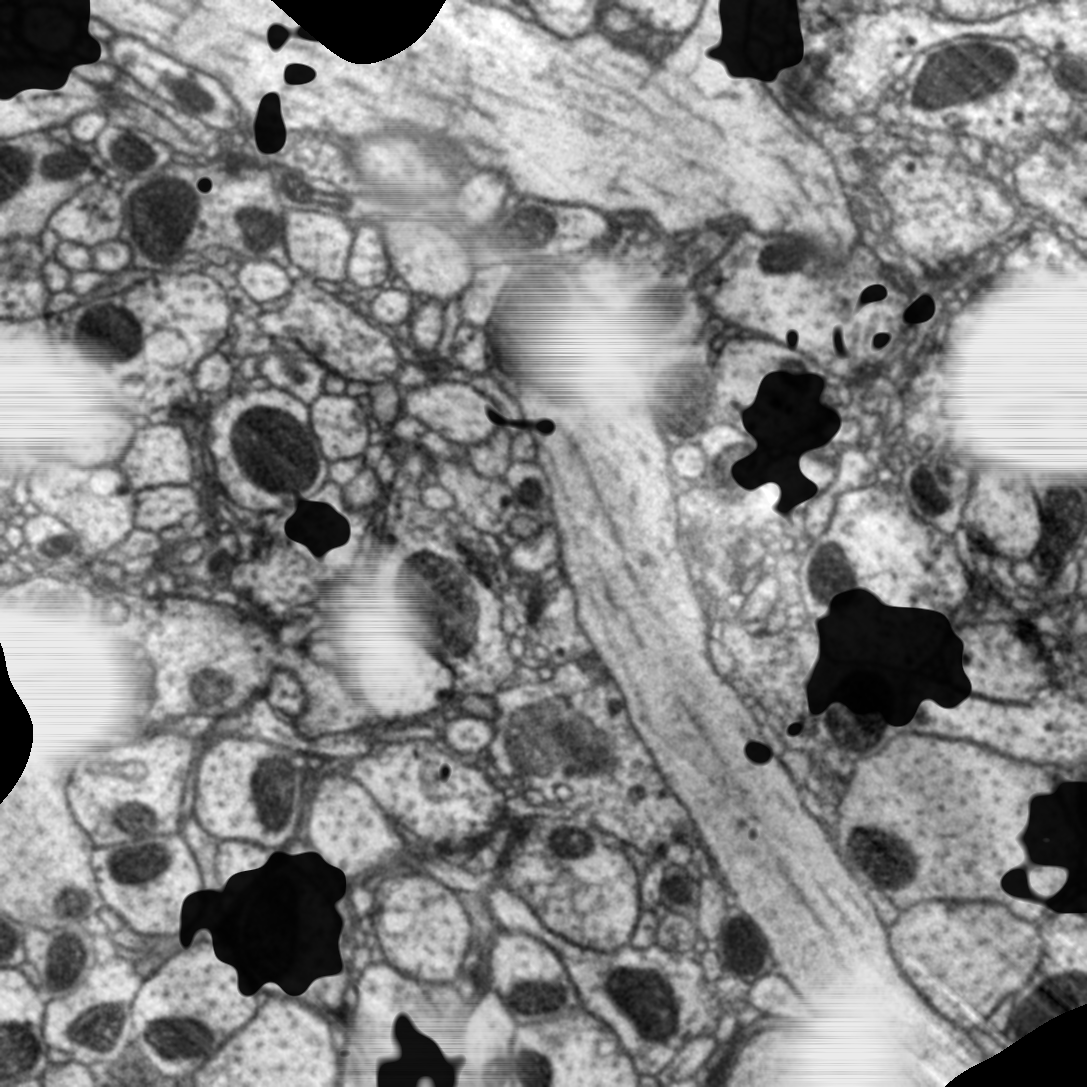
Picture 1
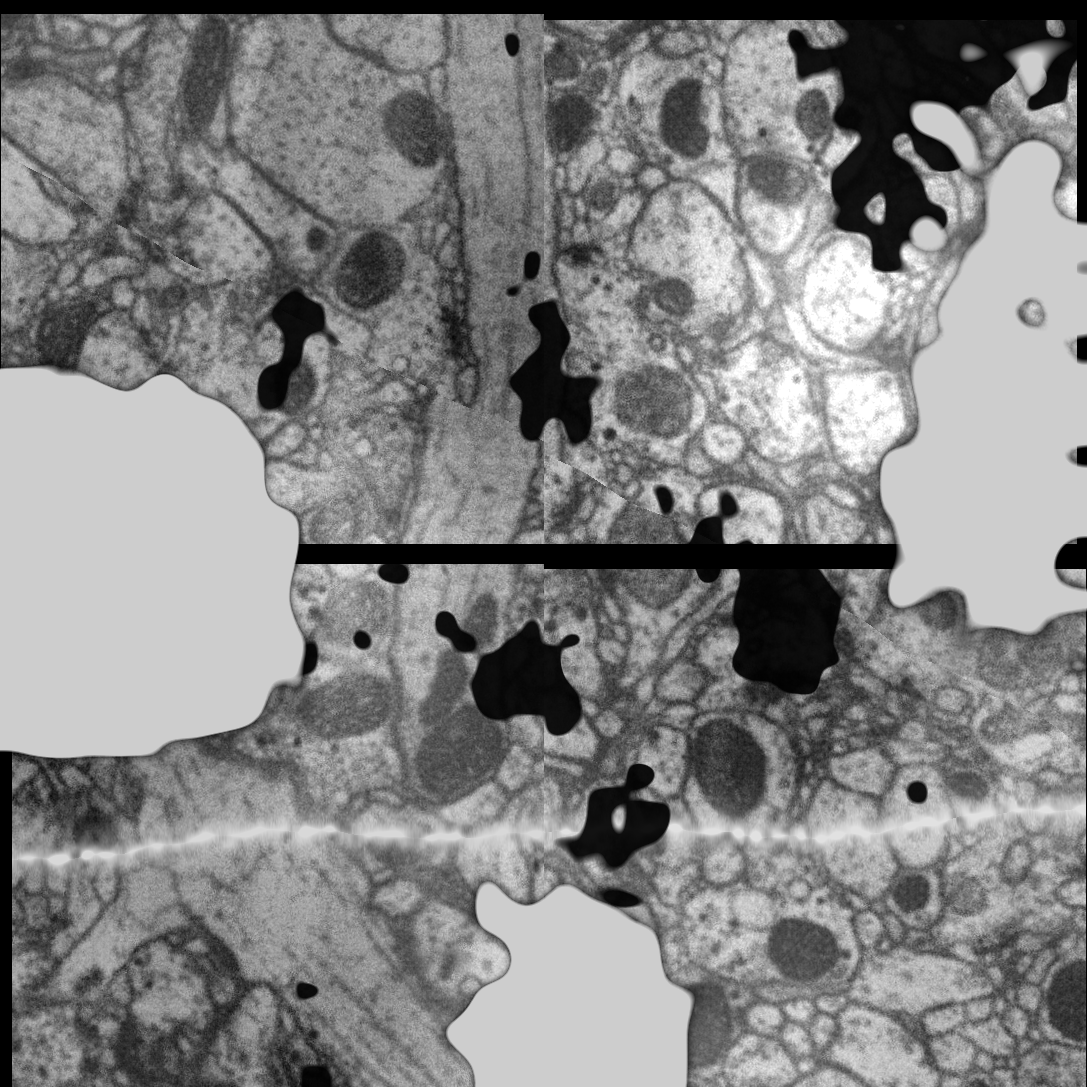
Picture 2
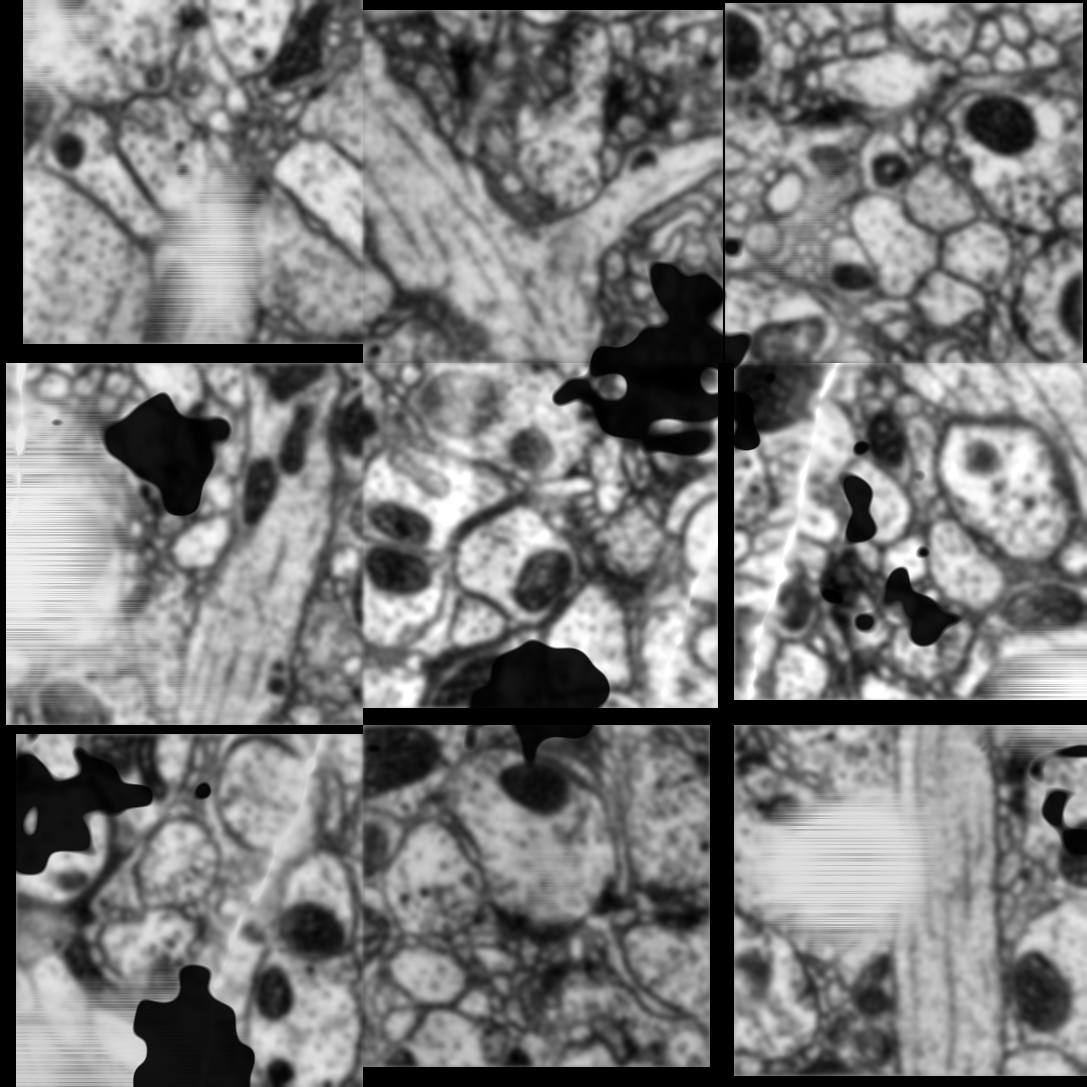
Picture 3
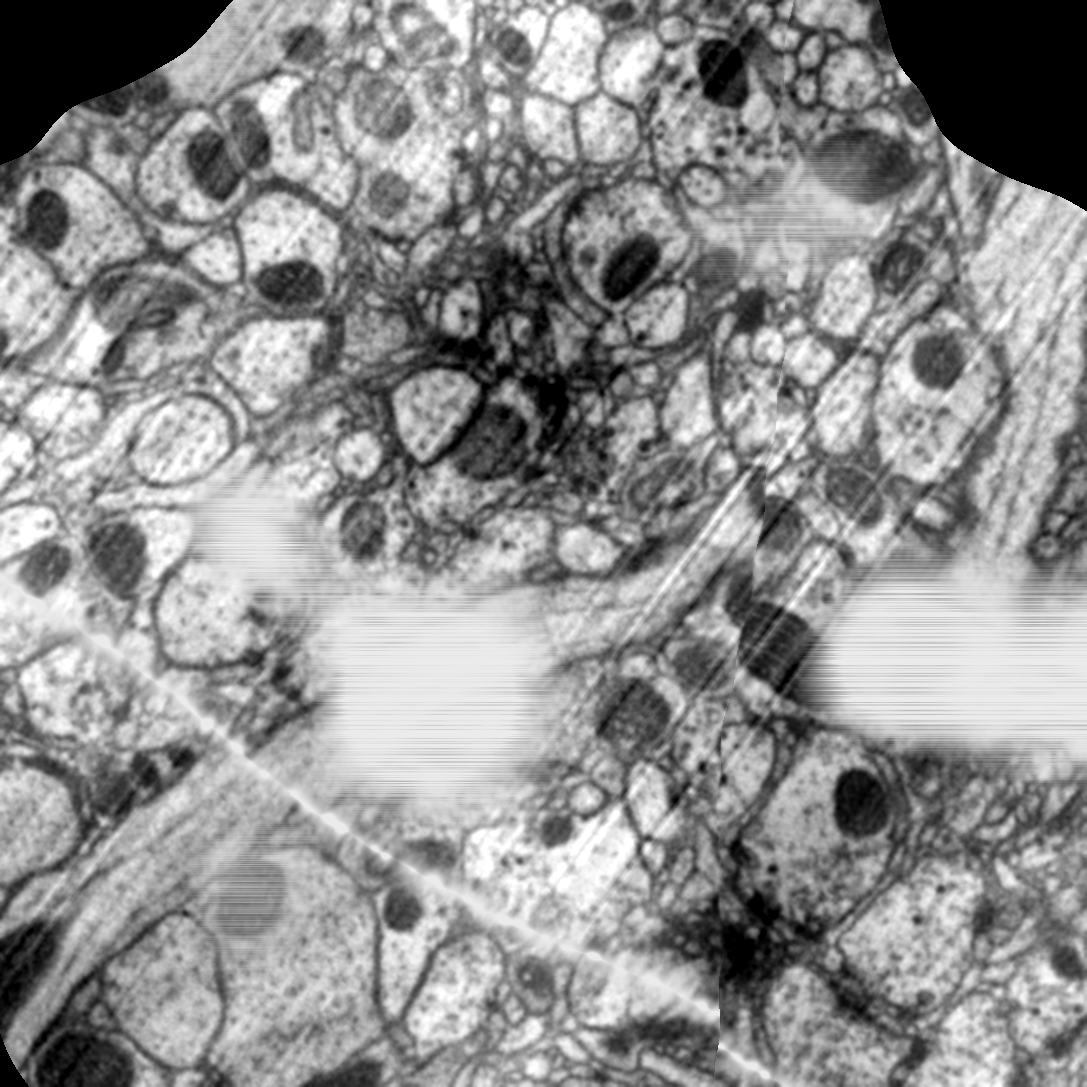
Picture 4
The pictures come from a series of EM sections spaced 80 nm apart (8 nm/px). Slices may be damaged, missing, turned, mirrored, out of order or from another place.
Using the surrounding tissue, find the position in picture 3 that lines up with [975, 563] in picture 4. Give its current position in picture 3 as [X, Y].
[429, 221]

